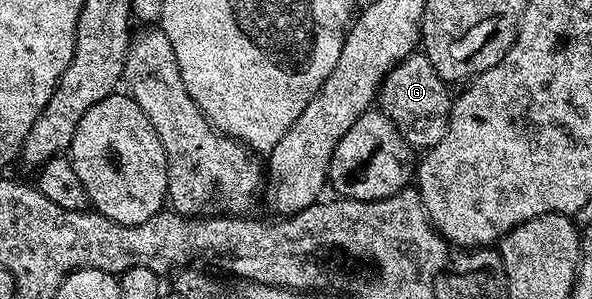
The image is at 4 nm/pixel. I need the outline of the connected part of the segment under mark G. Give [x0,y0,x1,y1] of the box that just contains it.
[379,54,451,150]

